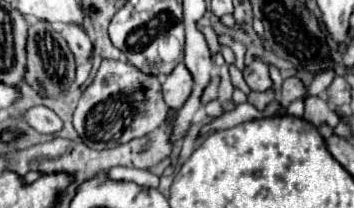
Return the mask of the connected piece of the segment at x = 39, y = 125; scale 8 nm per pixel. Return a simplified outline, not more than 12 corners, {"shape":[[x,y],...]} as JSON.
{"shape":[[43,105],[27,109],[25,121],[39,133],[57,133],[61,119]]}

